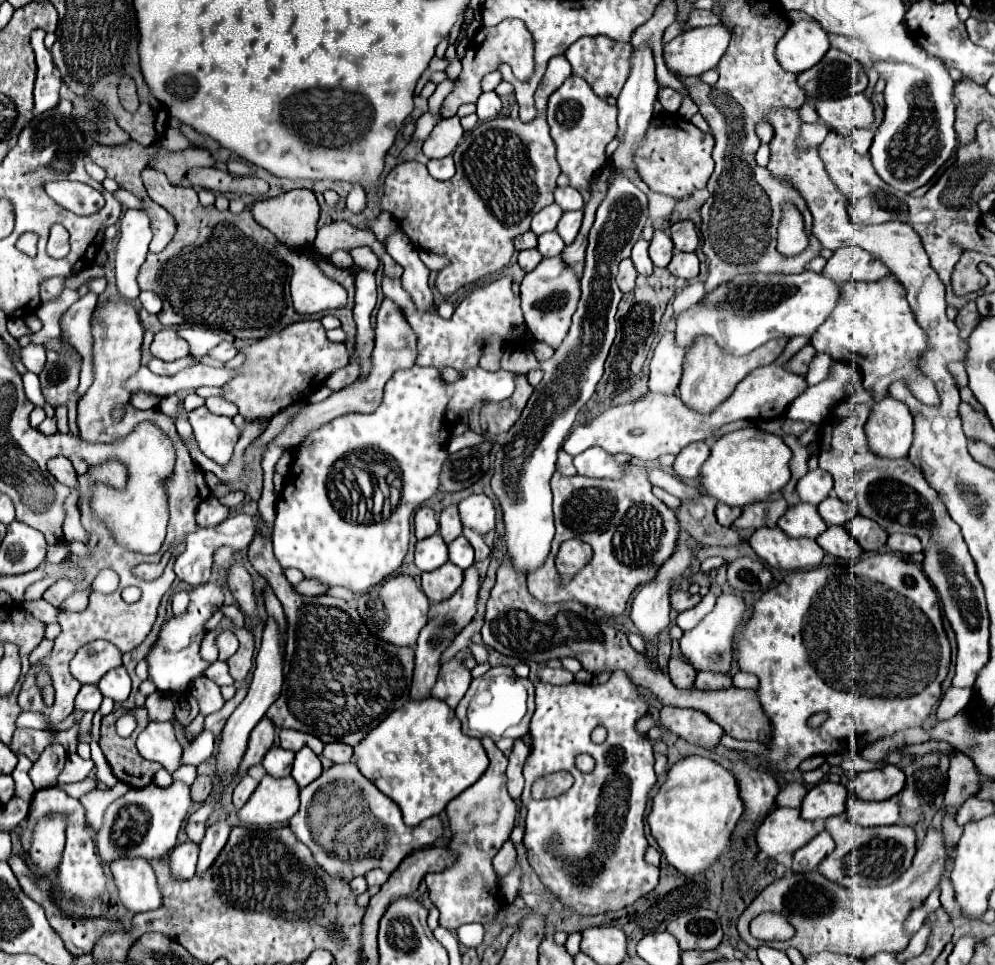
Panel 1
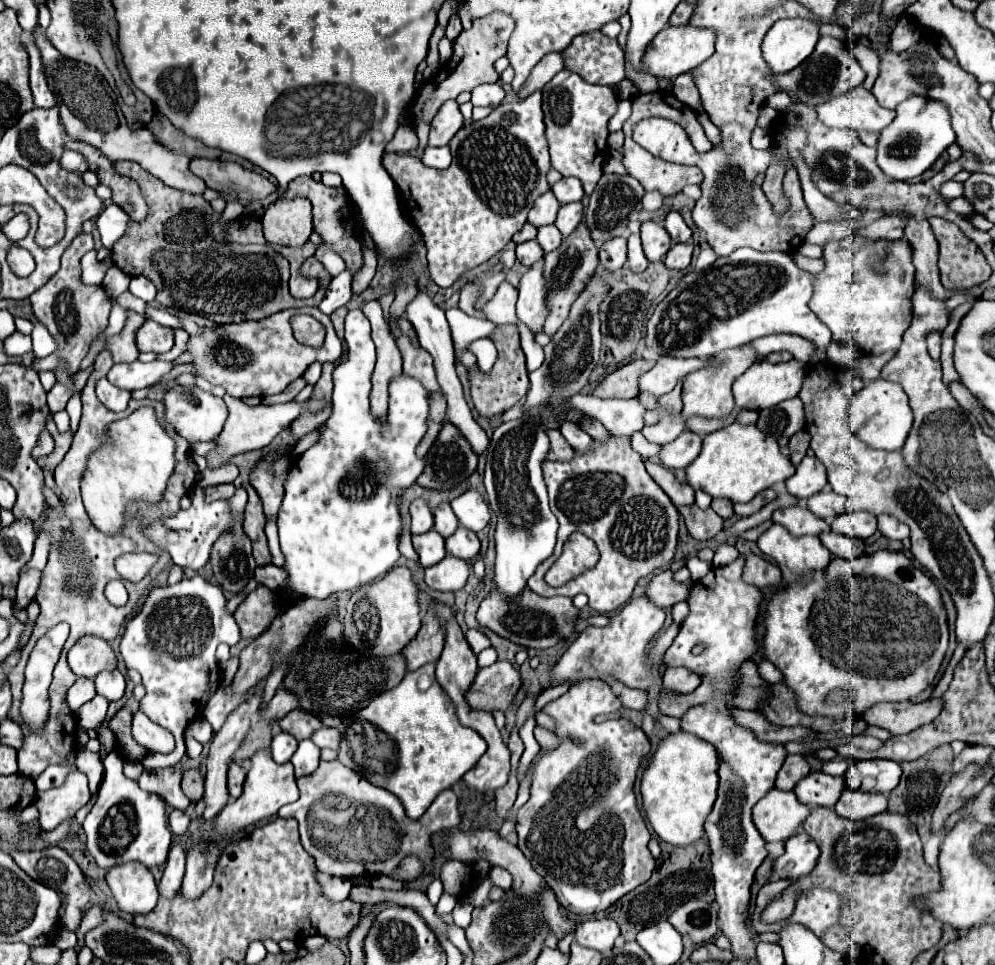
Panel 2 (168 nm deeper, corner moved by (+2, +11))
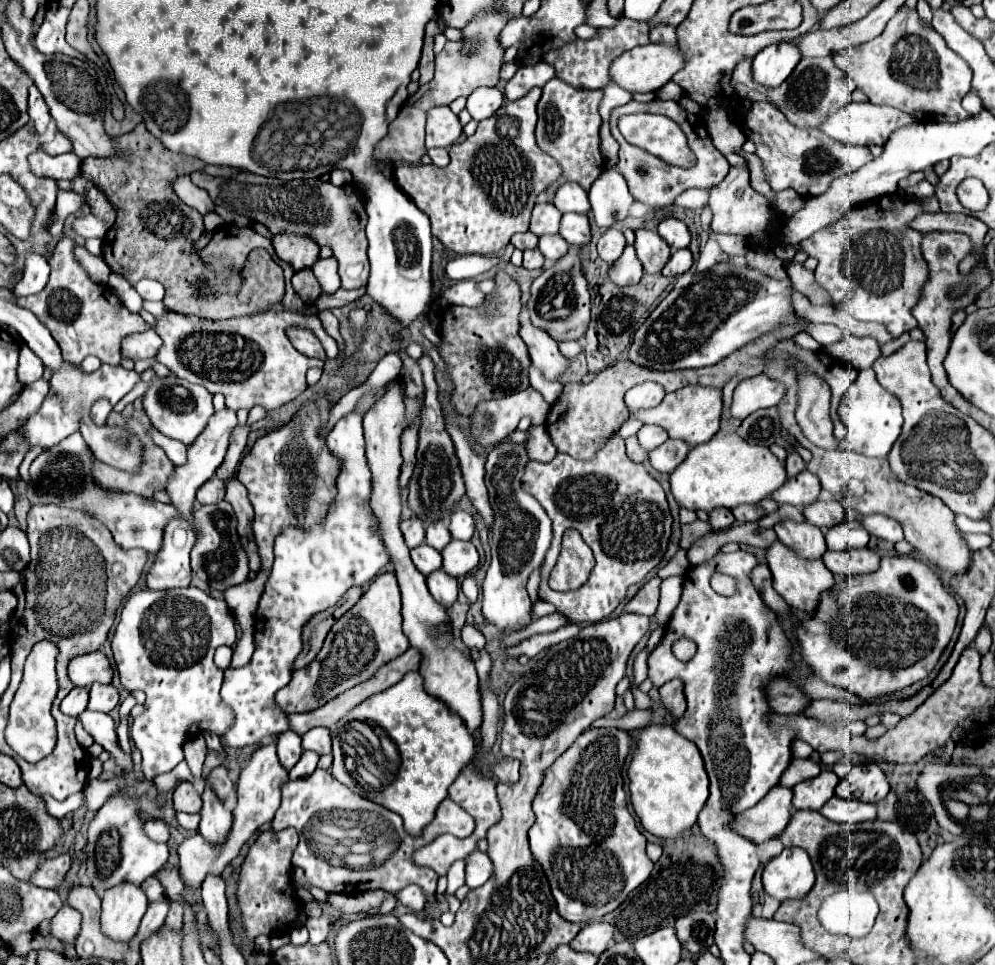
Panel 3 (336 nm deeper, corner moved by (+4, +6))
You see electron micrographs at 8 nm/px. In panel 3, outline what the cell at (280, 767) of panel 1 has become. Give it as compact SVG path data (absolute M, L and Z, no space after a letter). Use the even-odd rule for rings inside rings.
M284 731L278 735L278 759L284 769L292 769L302 755L302 745L300 737L292 731Z

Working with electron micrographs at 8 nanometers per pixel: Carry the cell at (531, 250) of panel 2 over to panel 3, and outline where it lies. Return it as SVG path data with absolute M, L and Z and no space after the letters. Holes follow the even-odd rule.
M532 249L532 251L524 251L524 263L522 263L526 269L542 269L544 265L544 255L538 251L538 249Z

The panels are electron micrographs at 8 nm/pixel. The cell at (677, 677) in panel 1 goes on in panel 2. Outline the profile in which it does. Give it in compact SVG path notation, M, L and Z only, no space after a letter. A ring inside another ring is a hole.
M668 668L664 672L664 688L680 692L680 694L690 694L700 686L700 676L694 674L688 668Z

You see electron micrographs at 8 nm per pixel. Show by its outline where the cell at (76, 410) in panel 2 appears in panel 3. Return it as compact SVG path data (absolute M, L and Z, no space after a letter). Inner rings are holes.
M72 433L68 435L64 441L60 441L56 447L52 447L48 453L42 453L40 457L34 459L32 467L30 467L30 475L32 481L28 483L28 499L32 503L60 503L64 501L64 505L68 507L78 507L78 509L88 509L88 513L96 513L96 517L100 517L100 521L104 521L104 525L108 525L108 529L114 535L114 541L122 547L122 549L146 549L148 553L158 553L162 549L162 541L164 541L164 529L168 525L168 521L172 519L180 519L180 511L176 511L172 505L164 505L160 501L154 499L144 499L138 497L134 493L104 493L100 489L96 489L96 485L92 485L92 477L88 477L88 469L90 469L92 457L88 451L88 445L84 443L80 433Z

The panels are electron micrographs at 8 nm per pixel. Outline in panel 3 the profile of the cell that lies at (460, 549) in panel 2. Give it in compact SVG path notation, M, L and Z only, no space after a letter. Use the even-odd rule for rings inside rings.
M452 539L444 549L442 549L442 557L444 557L444 563L442 563L442 569L456 577L456 579L462 579L466 577L468 573L472 573L478 565L478 551L476 547L470 543L470 541L458 541L458 539Z

